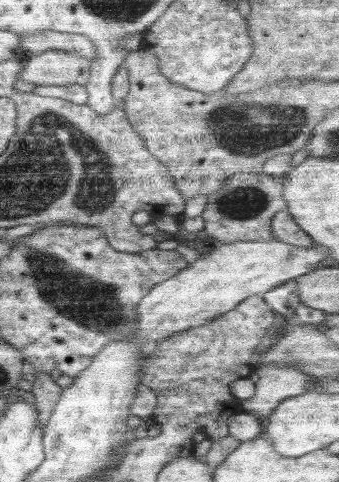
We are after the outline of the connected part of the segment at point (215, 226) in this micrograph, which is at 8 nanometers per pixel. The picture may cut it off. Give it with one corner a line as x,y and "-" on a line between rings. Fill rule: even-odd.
236,172
228,176
220,189
208,195
207,206
200,214
207,234
223,243
273,239
272,218
287,208
281,184
282,177
265,173

